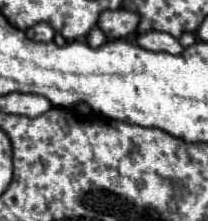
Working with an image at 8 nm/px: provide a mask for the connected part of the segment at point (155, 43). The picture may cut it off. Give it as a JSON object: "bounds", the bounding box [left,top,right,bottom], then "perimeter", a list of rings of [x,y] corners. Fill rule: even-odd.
{"bounds":[136,32,184,54],"perimeter":[[[146,32],[146,34],[140,34],[138,40],[136,40],[142,48],[146,50],[152,50],[152,52],[168,52],[168,54],[180,54],[184,48],[182,44],[166,34],[166,32]]]}

